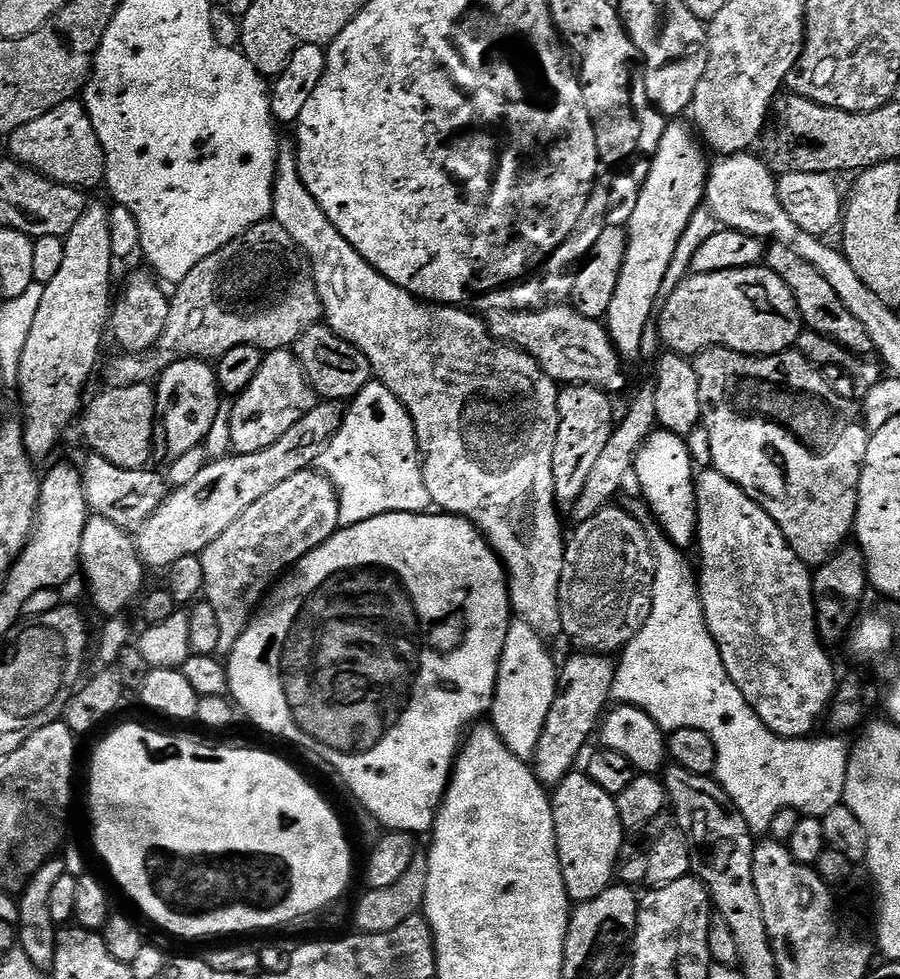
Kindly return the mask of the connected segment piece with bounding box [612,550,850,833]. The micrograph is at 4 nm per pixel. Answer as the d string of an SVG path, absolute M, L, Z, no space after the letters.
M671 550L672 552L664 552L655 557L656 570L650 581L650 589L652 588L652 613L648 616L648 621L641 626L636 632L636 637L632 641L629 639L623 645L622 651L619 653L620 660L616 664L616 680L612 684L612 690L621 705L640 708L650 717L659 728L663 728L665 733L671 734L682 730L683 728L697 728L706 734L710 734L710 738L716 747L716 771L714 780L724 787L724 792L730 799L736 803L735 811L746 818L749 829L753 833L767 833L772 826L772 819L783 810L783 808L794 808L801 814L816 816L823 818L831 808L836 808L844 799L844 783L846 782L846 774L848 773L848 758L850 755L849 745L843 744L843 739L832 738L836 740L816 740L817 738L797 738L794 740L785 740L782 736L776 736L768 727L758 718L755 710L746 702L746 698L742 694L742 690L738 690L738 686L728 677L726 666L720 657L718 646L714 642L714 638L708 632L708 625L704 622L704 607L700 604L700 593L698 591L697 581L694 579L694 568L688 565L688 560L683 551Z

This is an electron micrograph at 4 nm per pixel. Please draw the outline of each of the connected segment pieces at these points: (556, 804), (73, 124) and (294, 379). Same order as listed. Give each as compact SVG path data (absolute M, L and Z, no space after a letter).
M575 770L555 785L550 801L556 827L556 849L564 879L563 891L572 902L604 896L614 883L616 859L624 844L625 828L616 818L616 797Z
M70 99L65 104L54 106L54 110L42 114L42 118L34 118L34 122L22 126L7 137L6 144L12 151L9 152L11 159L40 173L55 184L89 190L99 180L101 183L105 179L104 151L100 149L94 126L79 99Z
M288 350L269 352L260 364L258 374L246 386L246 390L235 397L232 417L228 420L228 436L232 439L231 451L236 454L254 454L266 450L305 412L315 408L318 403L305 369L292 357Z

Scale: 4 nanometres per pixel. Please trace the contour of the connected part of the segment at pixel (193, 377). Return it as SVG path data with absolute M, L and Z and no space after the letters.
M177 362L162 372L155 381L154 391L156 407L159 404L176 404L176 408L172 408L176 416L168 416L168 431L162 436L172 447L174 455L184 456L188 452L184 440L190 447L196 448L212 432L212 423L216 420L216 411L219 410L222 399L215 373L200 362Z

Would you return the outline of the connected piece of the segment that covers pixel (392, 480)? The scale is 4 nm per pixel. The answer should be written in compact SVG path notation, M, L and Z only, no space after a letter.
M379 382L365 383L349 404L352 405L343 413L339 430L323 445L318 465L336 491L341 525L366 522L391 512L427 513L433 503L417 469L415 472L404 468L400 460L388 460L388 447L400 456L404 452L404 439L410 436L412 417L404 404Z

